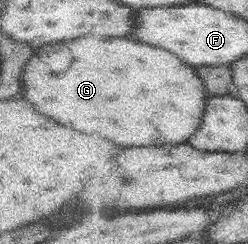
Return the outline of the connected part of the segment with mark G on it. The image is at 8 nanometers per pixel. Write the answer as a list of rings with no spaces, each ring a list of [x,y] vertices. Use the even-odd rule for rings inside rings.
[[[85,36],[85,38],[75,38],[69,42],[59,42],[53,48],[41,48],[37,56],[33,56],[27,66],[23,68],[23,98],[29,100],[33,106],[39,108],[47,118],[67,124],[73,130],[85,132],[85,134],[105,134],[109,140],[113,140],[119,146],[165,146],[165,144],[183,144],[199,130],[203,116],[206,116],[207,92],[206,86],[195,67],[185,62],[178,54],[170,50],[163,50],[151,44],[135,42],[129,38],[105,38],[105,36]]]

